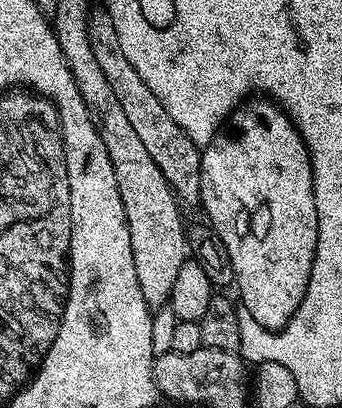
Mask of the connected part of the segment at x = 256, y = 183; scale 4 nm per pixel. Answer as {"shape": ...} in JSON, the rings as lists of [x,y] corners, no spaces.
{"shape":[[[251,96],[233,111],[225,125],[220,129],[215,141],[209,143],[201,154],[201,192],[199,193],[201,210],[207,213],[206,221],[216,236],[225,244],[229,252],[229,260],[235,273],[234,289],[239,289],[238,301],[242,309],[257,320],[266,330],[282,330],[285,324],[297,312],[301,300],[305,296],[305,288],[309,284],[309,272],[313,268],[313,256],[317,252],[317,204],[313,196],[313,172],[311,171],[311,154],[297,128],[291,122],[291,117],[266,96]]]}

